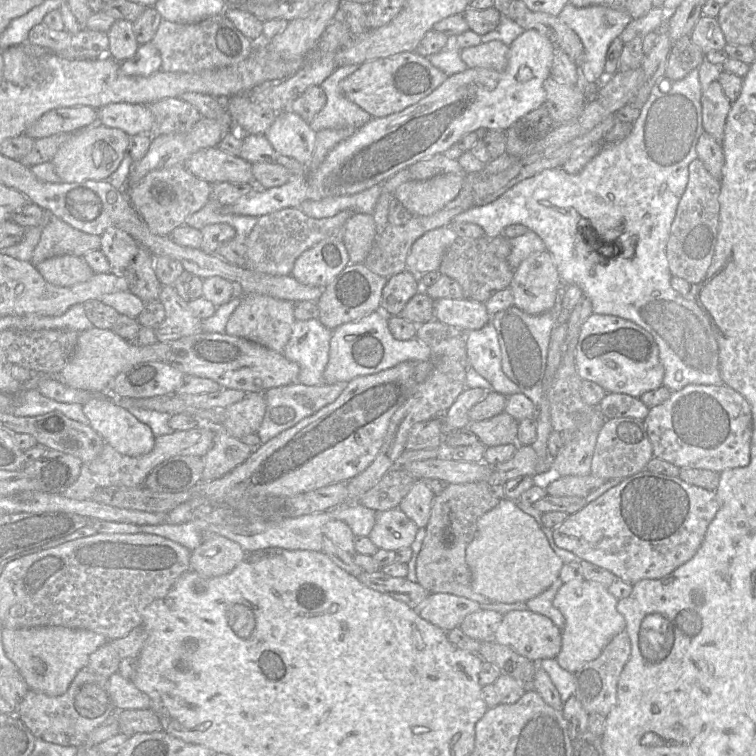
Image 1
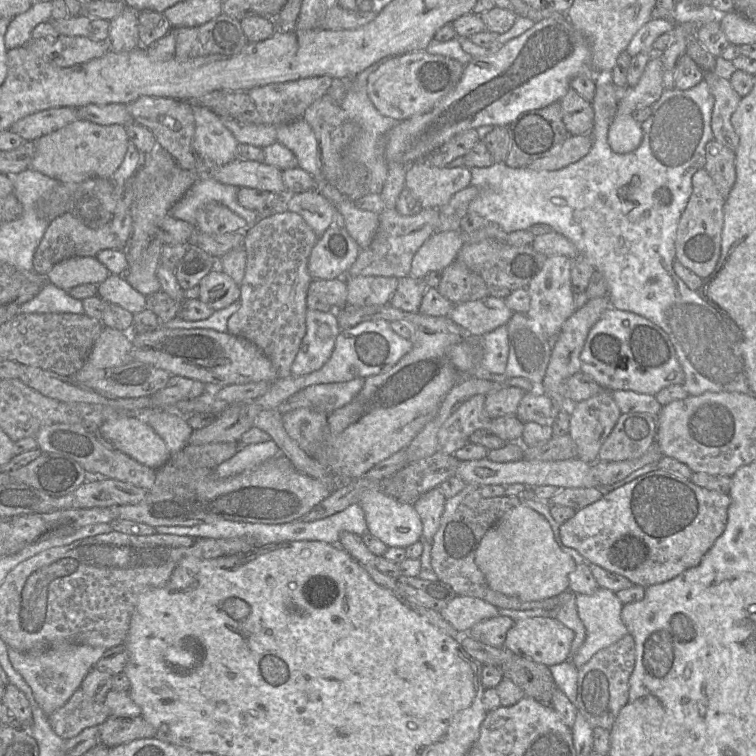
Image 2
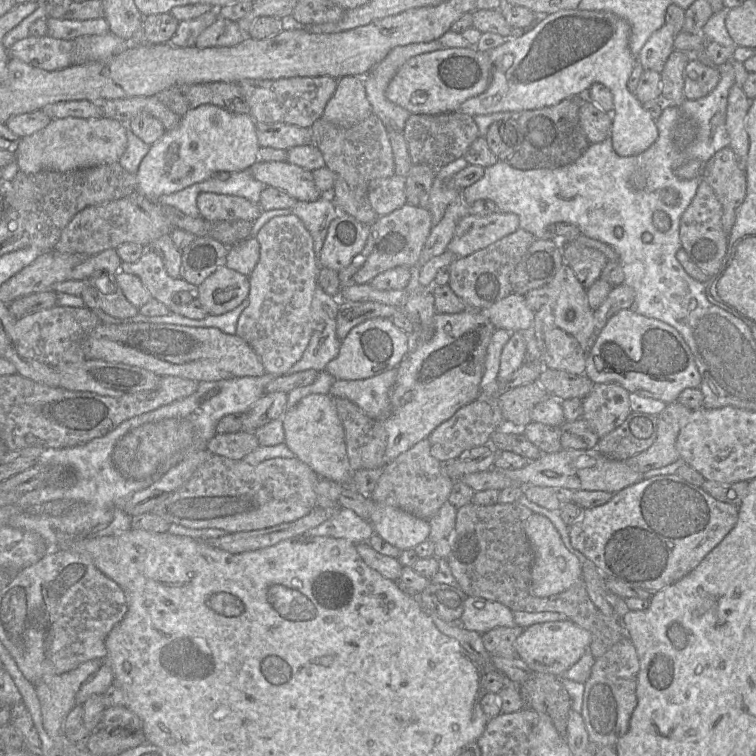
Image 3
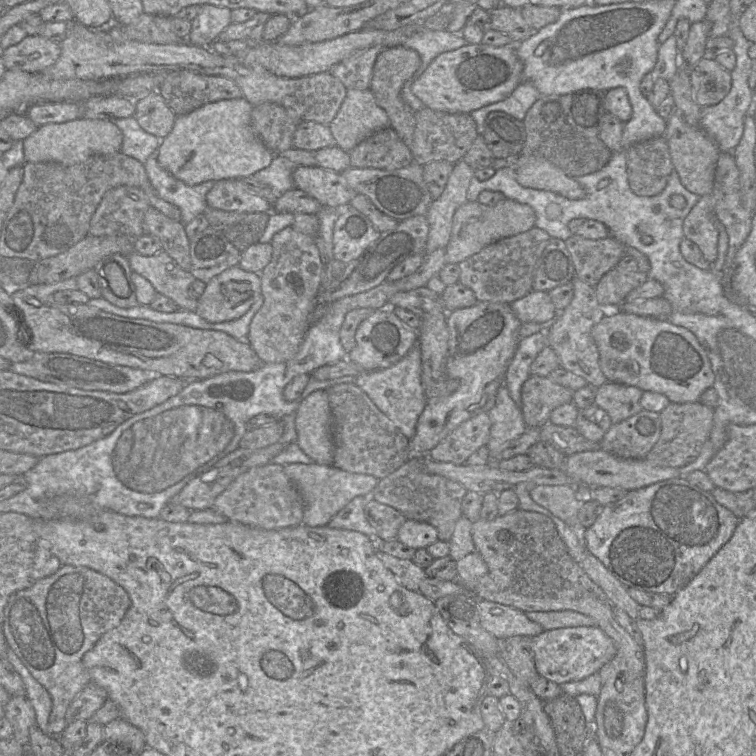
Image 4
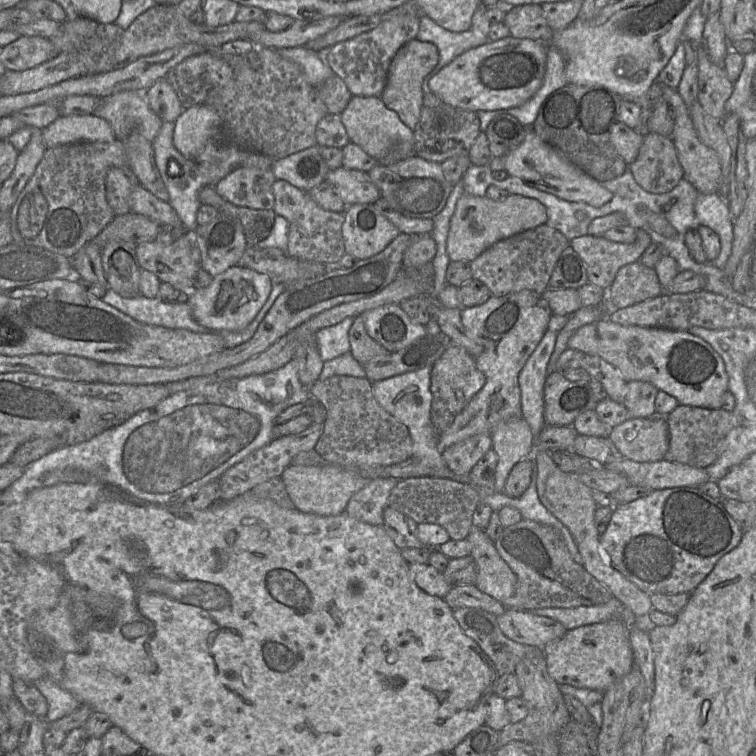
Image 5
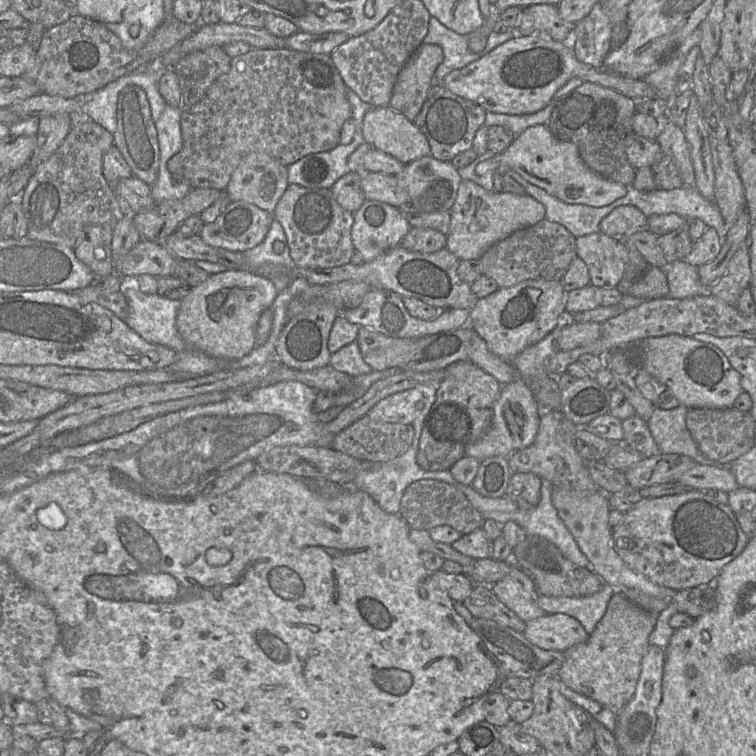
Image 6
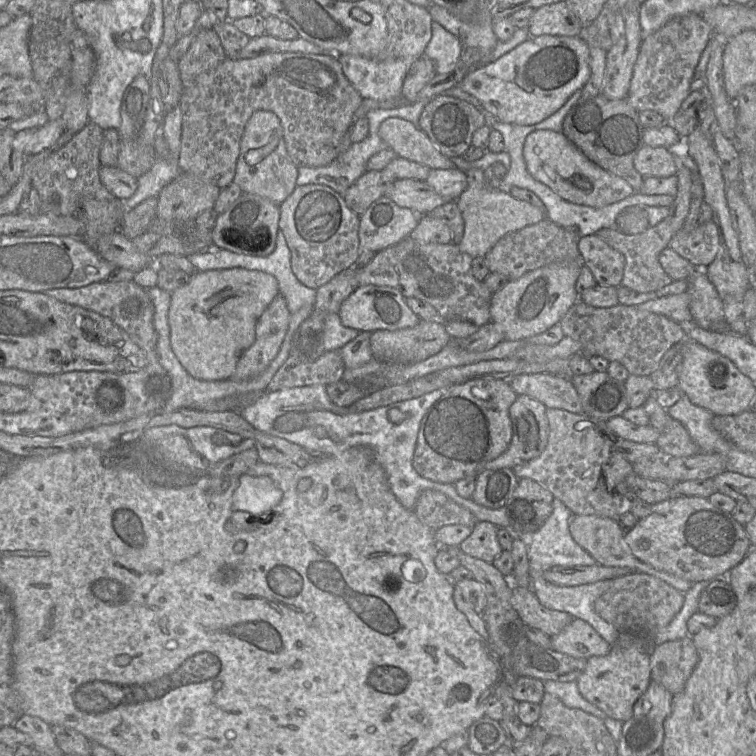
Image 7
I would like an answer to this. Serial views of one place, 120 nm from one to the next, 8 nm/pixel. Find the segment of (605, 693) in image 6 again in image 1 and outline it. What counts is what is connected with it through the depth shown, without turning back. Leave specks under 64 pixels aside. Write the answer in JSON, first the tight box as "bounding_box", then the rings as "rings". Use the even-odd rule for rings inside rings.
{"bounding_box":[493,610,562,662],"rings":[[[530,610],[504,614],[493,638],[534,662],[556,658],[562,645],[560,628],[548,617]]]}

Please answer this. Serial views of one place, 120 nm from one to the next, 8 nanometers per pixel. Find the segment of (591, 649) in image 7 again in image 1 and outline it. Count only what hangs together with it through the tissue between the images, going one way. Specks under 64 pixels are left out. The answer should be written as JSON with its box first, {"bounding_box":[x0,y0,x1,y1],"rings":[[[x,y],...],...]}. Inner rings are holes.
{"bounding_box":[417,594,482,632],"rings":[[[430,594],[417,612],[421,618],[448,632],[460,626],[464,618],[482,610],[482,604],[453,594]]]}

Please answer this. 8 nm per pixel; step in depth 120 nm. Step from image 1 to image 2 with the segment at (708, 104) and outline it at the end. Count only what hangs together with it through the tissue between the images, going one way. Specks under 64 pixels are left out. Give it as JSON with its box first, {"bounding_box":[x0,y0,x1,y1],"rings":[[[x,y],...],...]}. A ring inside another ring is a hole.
{"bounding_box":[704,72,741,153],"rings":[[[706,72],[704,78],[714,97],[711,117],[714,140],[735,153],[740,139],[732,125],[731,118],[741,97],[733,89],[729,80],[718,77],[714,72]]]}

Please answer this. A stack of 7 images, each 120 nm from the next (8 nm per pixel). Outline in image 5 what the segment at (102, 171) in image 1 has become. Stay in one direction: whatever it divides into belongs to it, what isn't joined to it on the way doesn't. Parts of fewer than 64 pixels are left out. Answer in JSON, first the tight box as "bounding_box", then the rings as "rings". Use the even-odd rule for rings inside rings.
{"bounding_box":[42,114,116,147],"rings":[[[94,114],[60,116],[42,129],[47,147],[78,142],[110,142],[116,139],[110,123]]]}

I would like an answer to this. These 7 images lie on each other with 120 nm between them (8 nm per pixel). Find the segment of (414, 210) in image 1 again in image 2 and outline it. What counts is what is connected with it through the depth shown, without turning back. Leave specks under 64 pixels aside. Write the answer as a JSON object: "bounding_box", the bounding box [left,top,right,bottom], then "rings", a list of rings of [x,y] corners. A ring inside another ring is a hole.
{"bounding_box":[405,161,471,208],"rings":[[[417,161],[406,170],[405,187],[418,198],[424,208],[441,208],[458,191],[471,185],[467,166],[436,167]]]}

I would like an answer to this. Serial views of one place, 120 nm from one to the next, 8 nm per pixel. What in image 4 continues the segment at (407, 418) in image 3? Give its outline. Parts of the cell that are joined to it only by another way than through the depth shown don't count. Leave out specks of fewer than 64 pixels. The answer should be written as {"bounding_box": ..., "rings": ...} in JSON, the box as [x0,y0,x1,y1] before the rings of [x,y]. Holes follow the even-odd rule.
{"bounding_box":[408,302,522,458],"rings":[[[482,302],[469,308],[448,312],[446,324],[449,331],[446,370],[450,378],[460,382],[460,387],[450,396],[427,400],[426,406],[418,418],[415,435],[409,439],[408,452],[410,458],[426,456],[461,423],[480,413],[488,413],[494,407],[497,392],[501,386],[505,385],[508,366],[521,340],[518,332],[522,323],[513,313],[510,304],[507,303]]]}

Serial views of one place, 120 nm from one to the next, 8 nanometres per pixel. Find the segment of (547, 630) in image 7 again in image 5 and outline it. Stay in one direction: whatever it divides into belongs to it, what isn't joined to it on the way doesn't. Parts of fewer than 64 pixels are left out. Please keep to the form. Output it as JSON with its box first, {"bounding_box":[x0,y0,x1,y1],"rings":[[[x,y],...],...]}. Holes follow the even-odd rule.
{"bounding_box":[467,526,516,604],"rings":[[[473,526],[467,539],[472,547],[470,556],[477,565],[474,585],[503,604],[515,591],[516,574],[500,556],[485,530]]]}

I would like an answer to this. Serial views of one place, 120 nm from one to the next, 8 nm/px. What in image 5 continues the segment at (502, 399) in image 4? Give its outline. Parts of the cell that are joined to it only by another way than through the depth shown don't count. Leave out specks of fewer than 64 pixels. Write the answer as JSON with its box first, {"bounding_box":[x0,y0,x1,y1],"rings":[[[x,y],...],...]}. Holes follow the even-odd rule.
{"bounding_box":[491,418,534,492],"rings":[[[523,418],[499,423],[491,433],[492,446],[498,456],[494,492],[502,492],[507,477],[522,459],[533,453],[534,437]]]}

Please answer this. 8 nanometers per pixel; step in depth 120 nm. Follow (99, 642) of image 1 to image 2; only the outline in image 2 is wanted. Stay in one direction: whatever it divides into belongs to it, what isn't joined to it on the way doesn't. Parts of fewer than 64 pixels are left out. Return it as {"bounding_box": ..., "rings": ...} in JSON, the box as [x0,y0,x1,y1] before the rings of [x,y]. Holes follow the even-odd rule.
{"bounding_box":[8,645,105,716],"rings":[[[56,645],[38,652],[21,652],[8,647],[9,660],[32,690],[39,707],[48,716],[62,707],[80,688],[83,679],[105,652],[103,647]]]}

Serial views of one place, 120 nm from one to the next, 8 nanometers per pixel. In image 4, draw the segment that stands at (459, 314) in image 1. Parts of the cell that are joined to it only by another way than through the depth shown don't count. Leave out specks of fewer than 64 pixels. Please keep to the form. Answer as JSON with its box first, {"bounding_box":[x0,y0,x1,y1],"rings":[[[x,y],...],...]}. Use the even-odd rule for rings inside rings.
{"bounding_box":[510,291,559,324],"rings":[[[532,291],[523,298],[510,303],[510,307],[522,324],[549,324],[559,313],[545,291]]]}

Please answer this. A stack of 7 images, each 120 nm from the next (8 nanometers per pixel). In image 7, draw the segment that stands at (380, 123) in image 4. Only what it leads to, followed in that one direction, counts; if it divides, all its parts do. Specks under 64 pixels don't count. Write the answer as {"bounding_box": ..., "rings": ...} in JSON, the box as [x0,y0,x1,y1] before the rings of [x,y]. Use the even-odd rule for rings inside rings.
{"bounding_box":[379,117,453,169],"rings":[[[390,117],[379,126],[379,137],[397,157],[417,162],[430,169],[453,169],[453,162],[432,144],[429,137],[412,122]]]}

